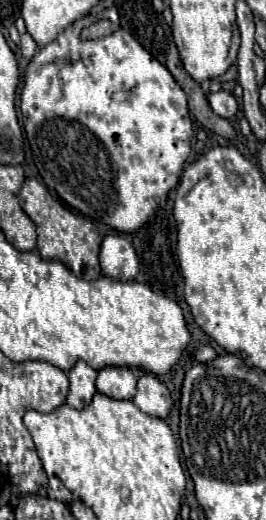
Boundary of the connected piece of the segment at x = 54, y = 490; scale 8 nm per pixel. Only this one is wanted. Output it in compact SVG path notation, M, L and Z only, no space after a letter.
M51 477L48 482L48 497L64 504L72 502L72 494L64 488L64 484L56 477Z

